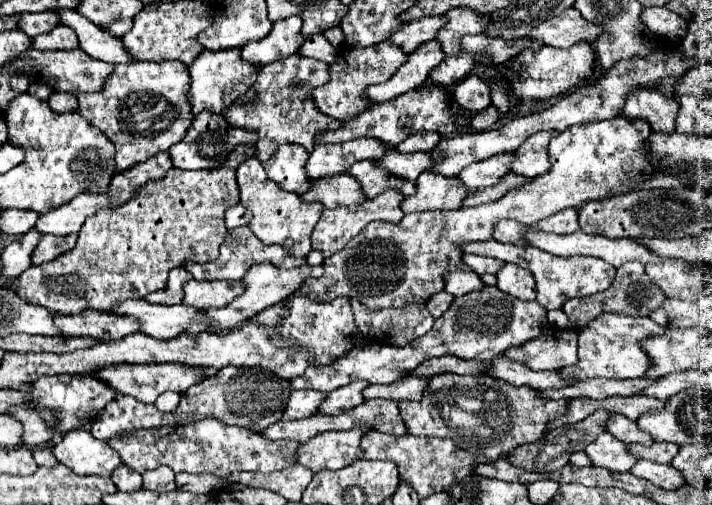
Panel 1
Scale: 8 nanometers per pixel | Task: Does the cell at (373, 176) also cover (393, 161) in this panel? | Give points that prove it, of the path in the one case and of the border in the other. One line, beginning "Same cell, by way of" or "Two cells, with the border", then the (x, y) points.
Two cells, with the border (377, 161), (378, 166), (383, 167), (383, 169), (389, 171), (391, 175), (396, 175), (398, 178), (406, 179), (411, 183), (416, 183)

